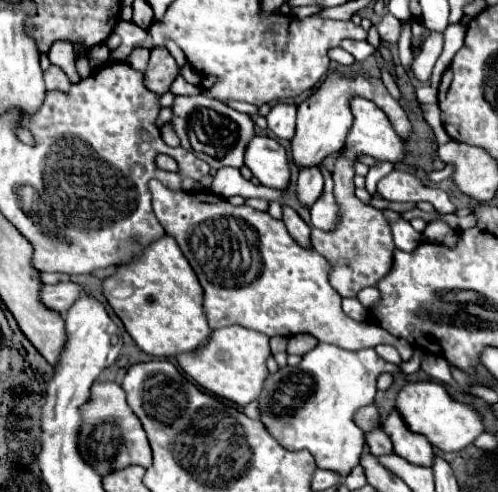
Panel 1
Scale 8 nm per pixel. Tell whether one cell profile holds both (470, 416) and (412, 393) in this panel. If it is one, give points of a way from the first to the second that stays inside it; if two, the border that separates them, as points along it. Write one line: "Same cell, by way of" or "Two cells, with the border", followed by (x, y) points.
Same cell, by way of (452, 413), (428, 415)

